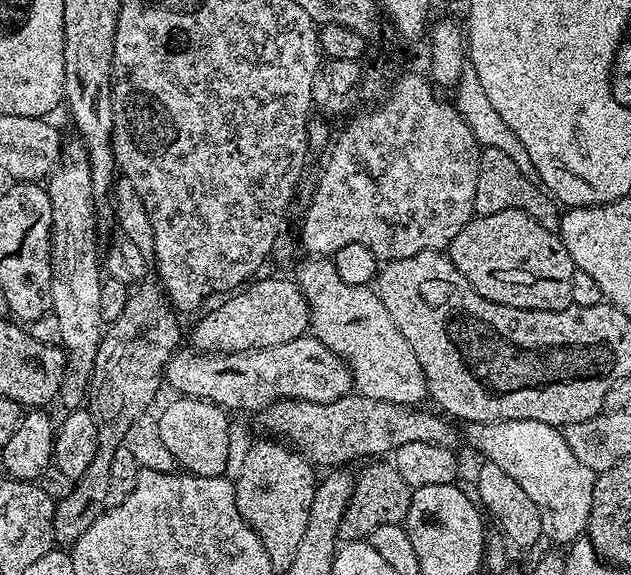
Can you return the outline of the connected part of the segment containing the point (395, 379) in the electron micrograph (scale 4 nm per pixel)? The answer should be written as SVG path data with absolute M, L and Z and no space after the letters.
M311 256L303 258L299 264L299 269L293 273L293 279L298 284L303 297L307 299L307 305L311 311L311 322L309 325L310 335L315 336L333 354L337 354L347 363L347 368L351 371L353 388L360 396L377 398L385 402L402 404L404 406L419 406L424 399L428 399L427 379L421 370L421 362L417 362L417 354L409 342L405 342L405 334L397 330L397 322L385 310L383 300L379 297L378 291L374 287L362 284L361 286L349 286L337 274L337 266L334 259L322 256Z

